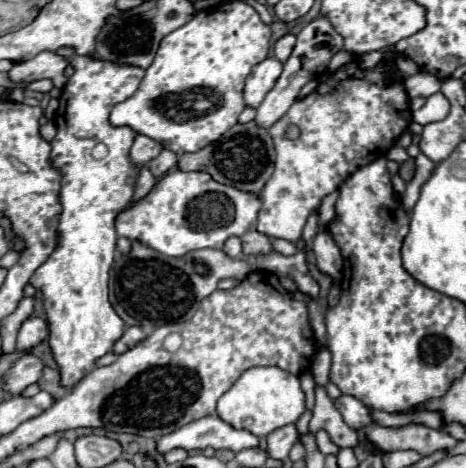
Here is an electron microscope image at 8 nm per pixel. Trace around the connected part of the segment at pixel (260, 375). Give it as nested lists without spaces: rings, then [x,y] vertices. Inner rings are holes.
[[[257,366],[245,370],[239,380],[217,402],[217,414],[221,420],[239,430],[249,430],[255,436],[267,436],[273,430],[293,424],[305,412],[305,394],[299,386],[299,378],[279,370],[275,366]]]

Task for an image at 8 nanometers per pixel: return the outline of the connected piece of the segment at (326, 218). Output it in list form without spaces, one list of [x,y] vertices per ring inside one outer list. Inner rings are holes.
[[[335,190],[335,192],[331,192],[327,198],[323,198],[323,202],[321,202],[321,206],[319,206],[319,222],[321,222],[321,226],[327,226],[327,224],[333,220],[337,196],[339,196],[339,190]]]

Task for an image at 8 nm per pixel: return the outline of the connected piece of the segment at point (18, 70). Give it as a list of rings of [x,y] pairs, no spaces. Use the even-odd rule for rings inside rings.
[[[41,52],[33,60],[13,64],[13,68],[9,70],[9,78],[15,84],[29,84],[41,78],[49,78],[53,80],[55,88],[61,90],[65,84],[65,76],[63,76],[65,66],[67,60],[57,56],[55,52]]]

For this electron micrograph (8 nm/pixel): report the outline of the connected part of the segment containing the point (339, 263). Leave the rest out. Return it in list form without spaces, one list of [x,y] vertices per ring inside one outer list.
[[[321,230],[315,240],[313,240],[313,252],[317,256],[317,268],[333,278],[333,284],[337,286],[341,280],[341,270],[343,270],[343,258],[339,254],[339,248],[335,246],[333,238],[329,232]]]

